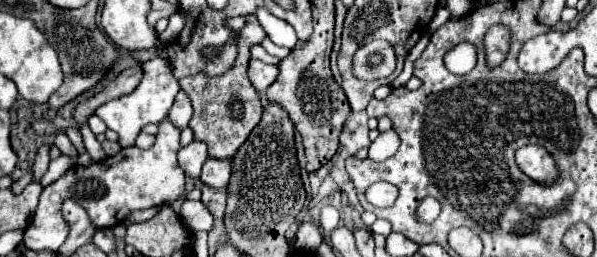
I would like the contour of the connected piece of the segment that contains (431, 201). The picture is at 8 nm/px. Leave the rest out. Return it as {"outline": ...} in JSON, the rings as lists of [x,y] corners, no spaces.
{"outline":[[[424,197],[417,209],[416,217],[418,221],[425,224],[434,223],[440,215],[440,203],[434,197]]]}

